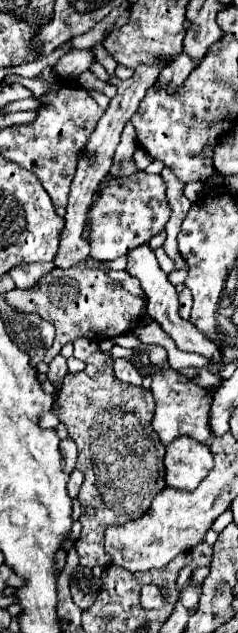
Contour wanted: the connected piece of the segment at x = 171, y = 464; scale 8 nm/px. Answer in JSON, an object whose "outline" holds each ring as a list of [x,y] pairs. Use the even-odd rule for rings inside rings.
{"outline":[[[178,437],[166,445],[166,485],[192,491],[212,469],[212,455],[206,443]]]}

